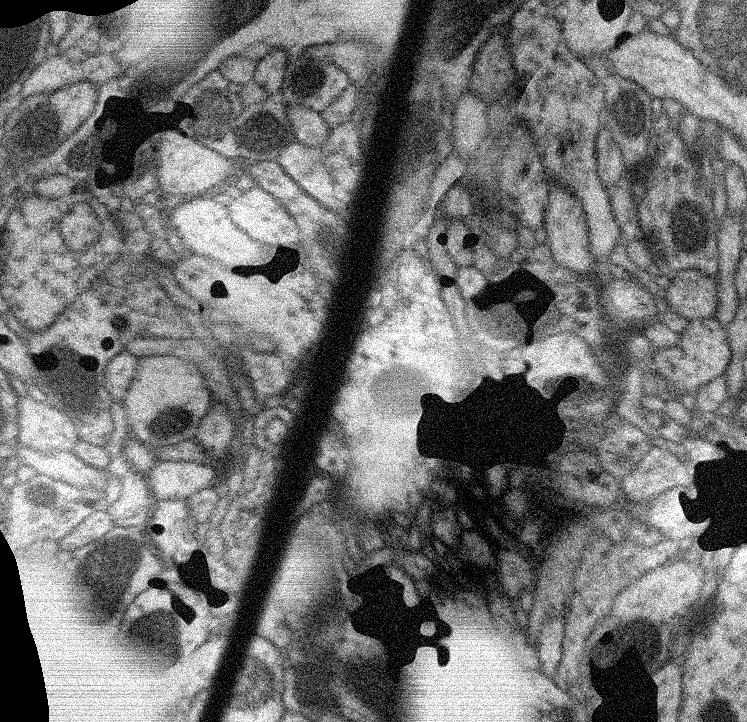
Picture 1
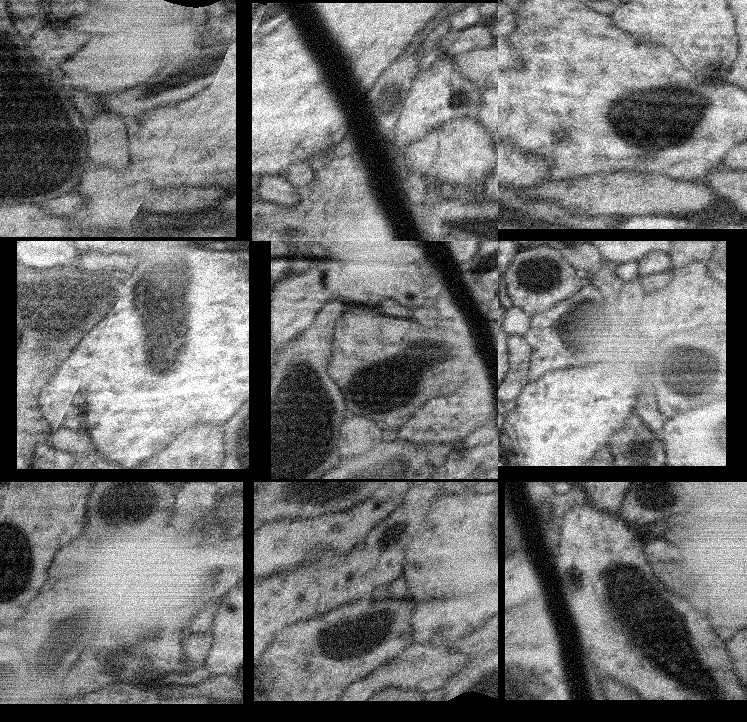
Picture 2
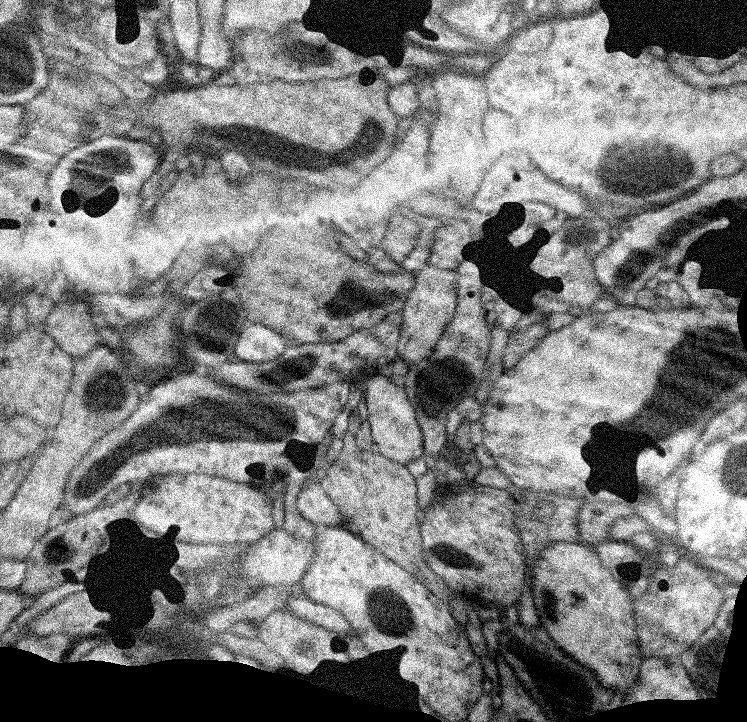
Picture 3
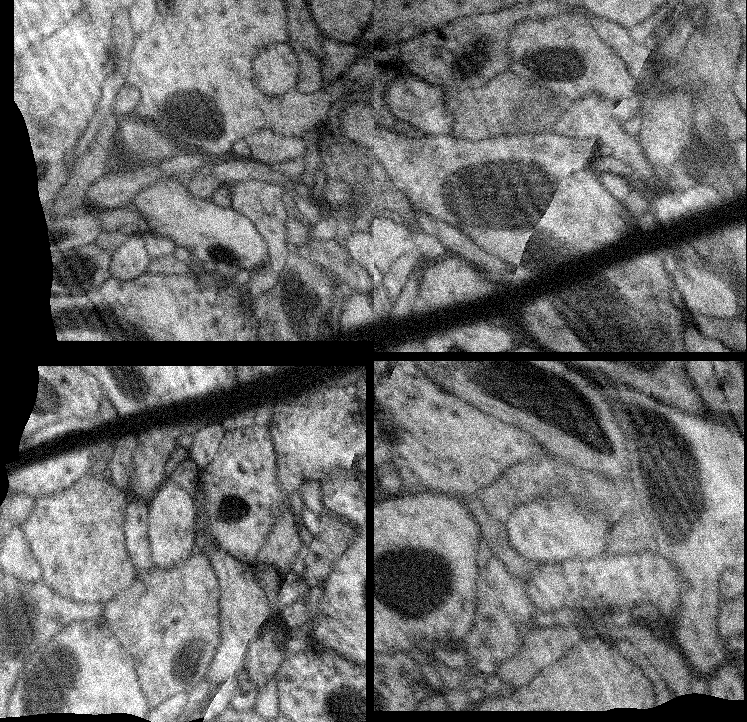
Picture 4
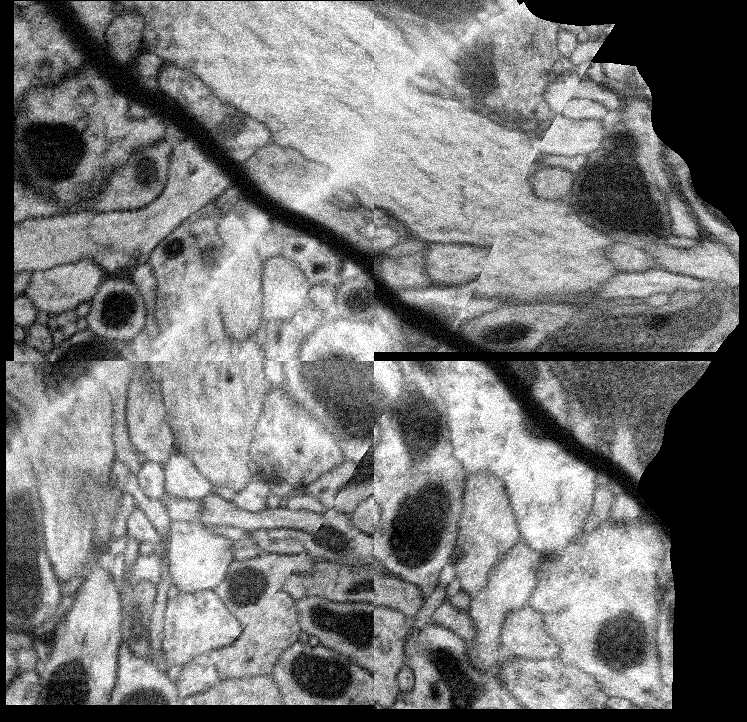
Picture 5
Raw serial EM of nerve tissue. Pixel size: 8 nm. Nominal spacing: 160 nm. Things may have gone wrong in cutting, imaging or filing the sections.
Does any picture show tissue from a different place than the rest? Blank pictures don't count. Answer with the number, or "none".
1

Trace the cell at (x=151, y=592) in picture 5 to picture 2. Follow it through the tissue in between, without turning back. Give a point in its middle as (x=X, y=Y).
(x=547, y=508)

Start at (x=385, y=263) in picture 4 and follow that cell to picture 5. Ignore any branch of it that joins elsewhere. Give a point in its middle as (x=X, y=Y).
(x=283, y=289)

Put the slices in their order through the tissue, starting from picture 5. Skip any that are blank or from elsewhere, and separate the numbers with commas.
5, 2, 3, 4

